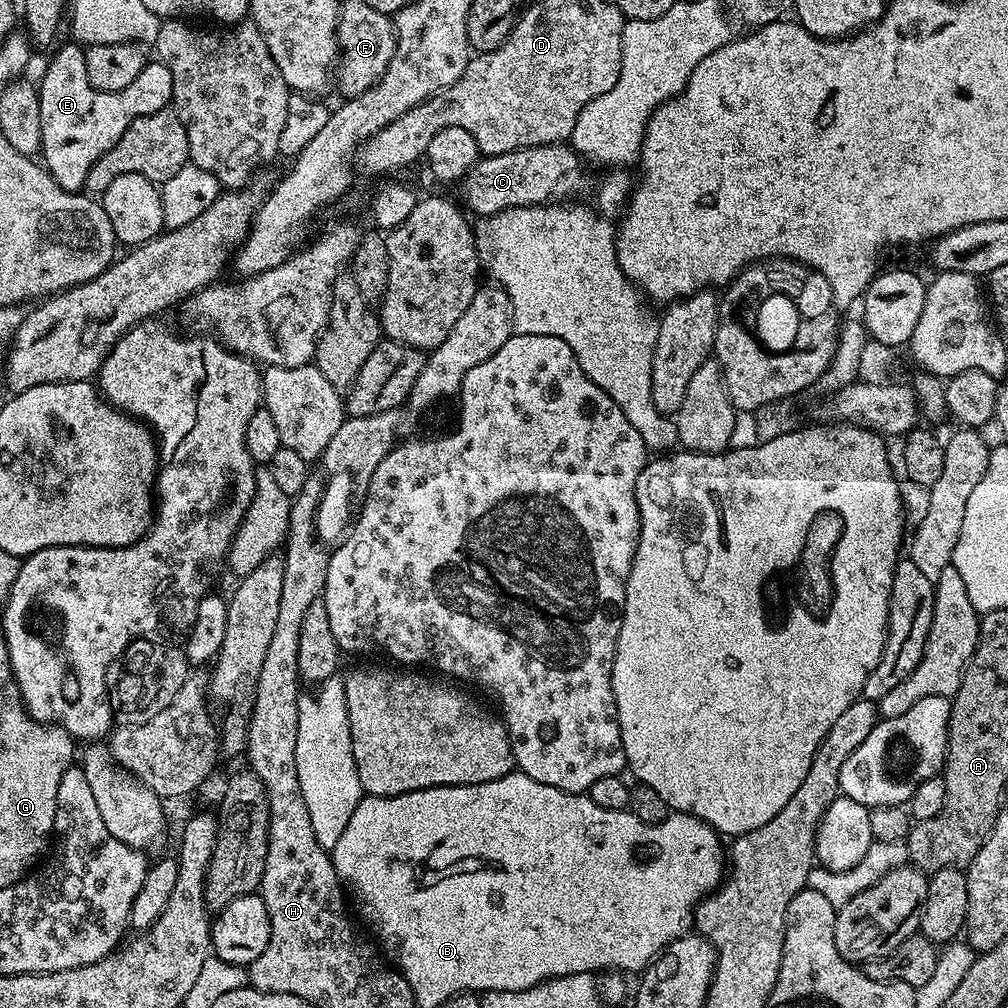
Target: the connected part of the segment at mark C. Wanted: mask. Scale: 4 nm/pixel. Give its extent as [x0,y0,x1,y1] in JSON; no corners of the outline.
[459,142,586,218]

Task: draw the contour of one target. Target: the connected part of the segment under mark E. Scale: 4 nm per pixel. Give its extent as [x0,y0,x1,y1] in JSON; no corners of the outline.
[38,42,174,192]

